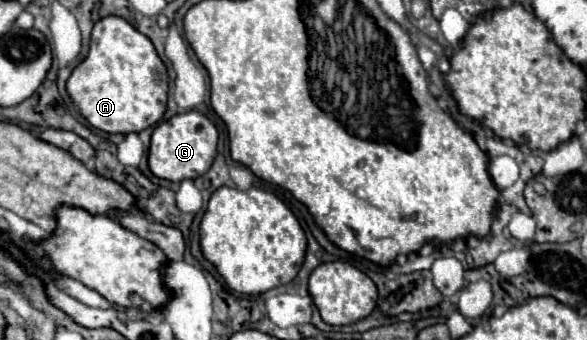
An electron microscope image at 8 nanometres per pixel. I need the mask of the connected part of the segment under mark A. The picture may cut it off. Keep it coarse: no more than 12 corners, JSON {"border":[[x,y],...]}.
{"border":[[124,18],[94,24],[66,88],[90,126],[164,116],[168,72]]}

